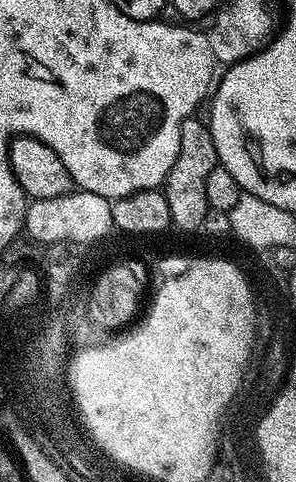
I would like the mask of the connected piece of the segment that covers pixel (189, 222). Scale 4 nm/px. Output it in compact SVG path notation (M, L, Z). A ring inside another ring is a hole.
M195 115L186 118L180 128L178 159L174 159L174 167L170 167L162 186L166 203L170 203L170 219L175 228L180 228L184 233L203 230L203 220L208 211L206 179L217 164L211 128L201 123Z

